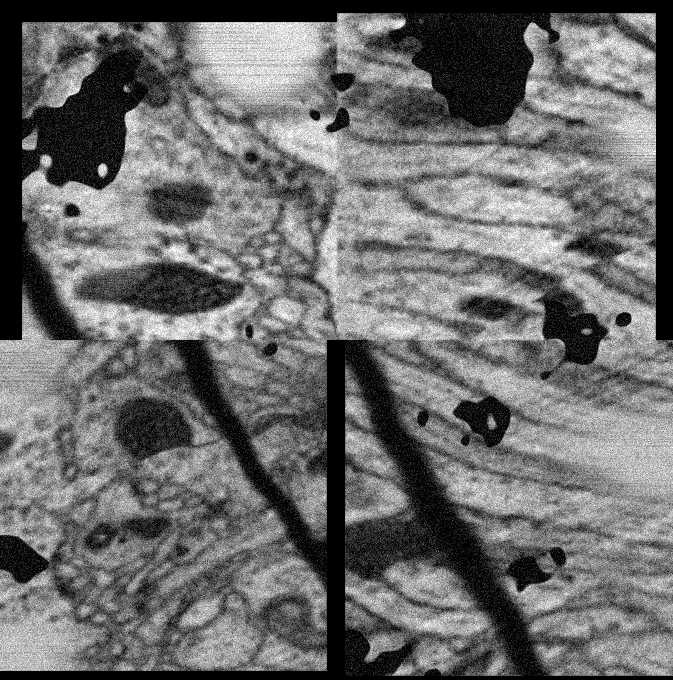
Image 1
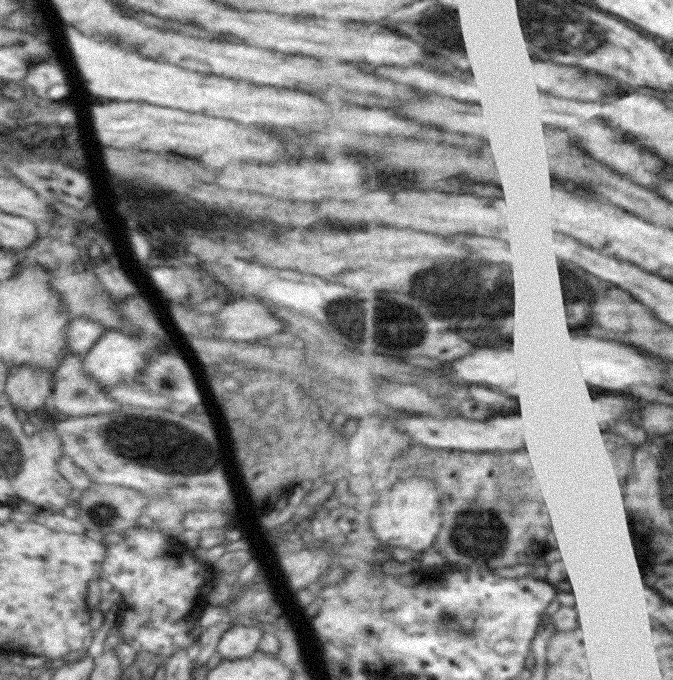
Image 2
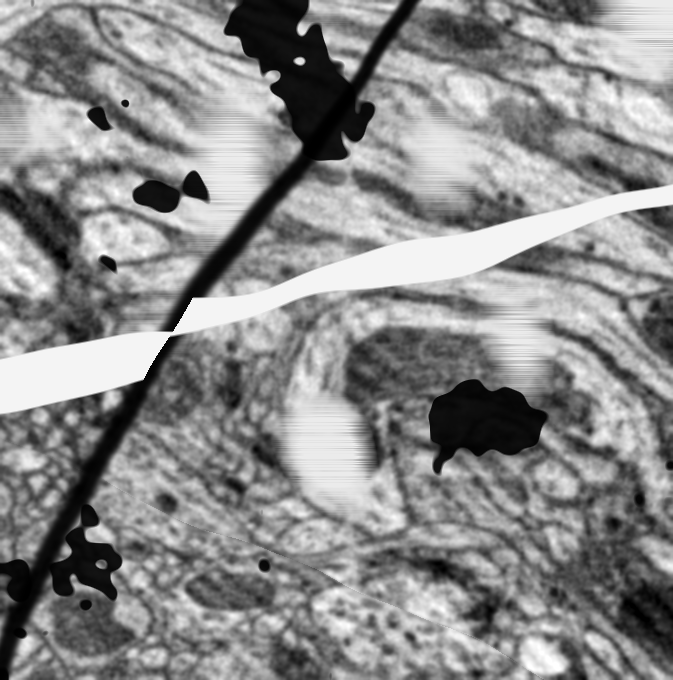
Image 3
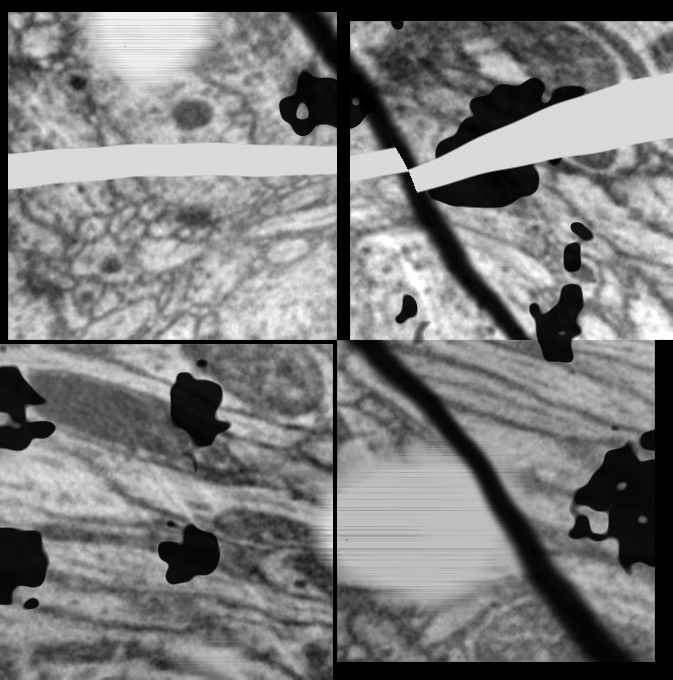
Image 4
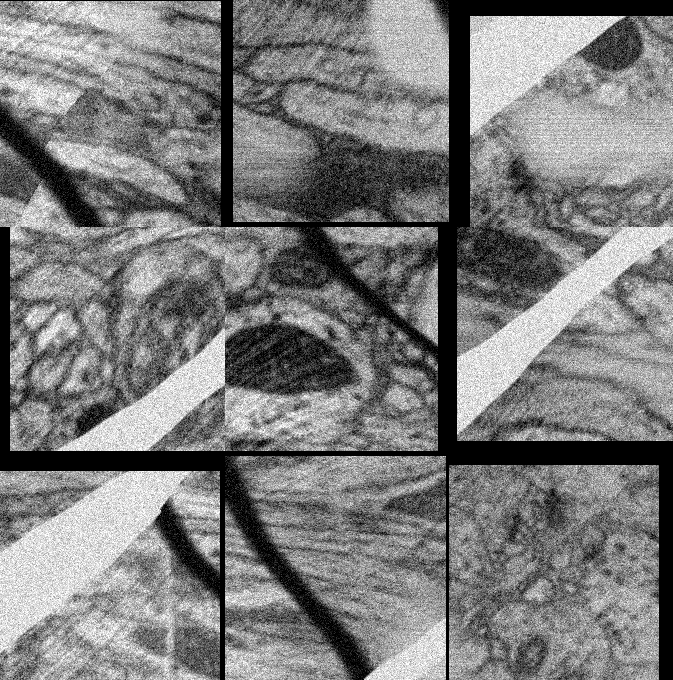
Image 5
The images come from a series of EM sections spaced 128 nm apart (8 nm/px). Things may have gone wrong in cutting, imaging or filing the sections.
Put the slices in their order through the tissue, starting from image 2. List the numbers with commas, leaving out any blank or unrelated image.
2, 5, 1, 4, 3

